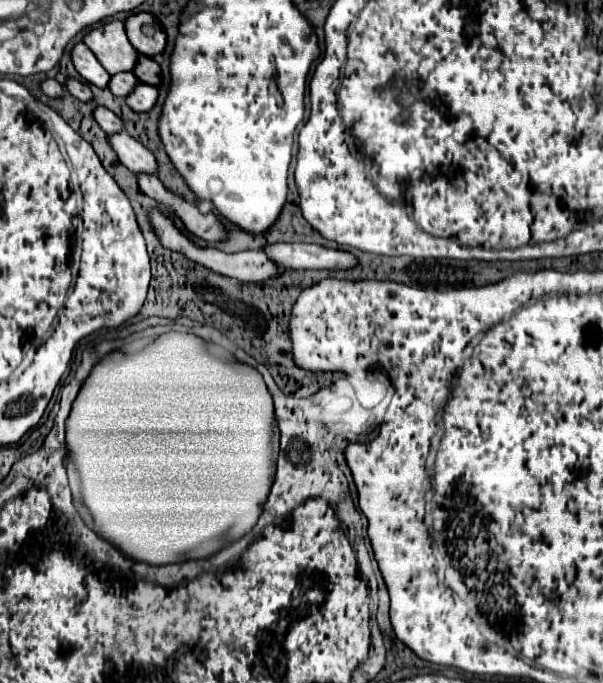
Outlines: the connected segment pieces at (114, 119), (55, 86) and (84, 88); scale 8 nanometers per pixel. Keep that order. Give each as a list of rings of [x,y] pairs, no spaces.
[[[99,107],[99,109],[95,111],[95,119],[97,119],[97,123],[101,125],[101,129],[103,129],[107,135],[113,135],[113,133],[123,131],[123,121],[121,121],[121,117],[115,115],[113,111],[105,109],[105,107]]]
[[[45,79],[43,83],[41,83],[41,89],[43,89],[43,93],[45,95],[49,95],[49,97],[65,97],[65,87],[61,85],[61,83],[57,83],[55,79]]]
[[[67,79],[67,89],[69,89],[69,93],[73,95],[73,97],[77,97],[79,101],[91,101],[93,99],[93,93],[91,93],[91,89],[89,89],[89,85],[87,83],[81,83],[81,81],[77,81],[77,79]]]

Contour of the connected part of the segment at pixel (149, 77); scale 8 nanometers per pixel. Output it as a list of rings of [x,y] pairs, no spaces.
[[[139,57],[139,65],[135,67],[133,73],[139,77],[139,81],[147,85],[155,85],[155,87],[161,85],[161,67],[151,57]]]

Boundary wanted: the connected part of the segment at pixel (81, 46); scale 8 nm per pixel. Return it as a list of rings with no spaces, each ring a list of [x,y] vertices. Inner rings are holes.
[[[77,43],[73,47],[73,51],[71,51],[71,57],[73,57],[75,69],[79,71],[79,75],[87,83],[93,83],[93,85],[97,85],[101,89],[105,89],[109,85],[111,75],[103,69],[103,65],[97,61],[97,57],[91,53],[91,49],[85,43]]]

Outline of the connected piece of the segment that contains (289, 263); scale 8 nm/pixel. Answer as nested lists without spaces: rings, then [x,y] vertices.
[[[273,243],[265,245],[263,251],[275,265],[285,269],[347,269],[357,263],[351,253],[325,249],[321,245]]]

